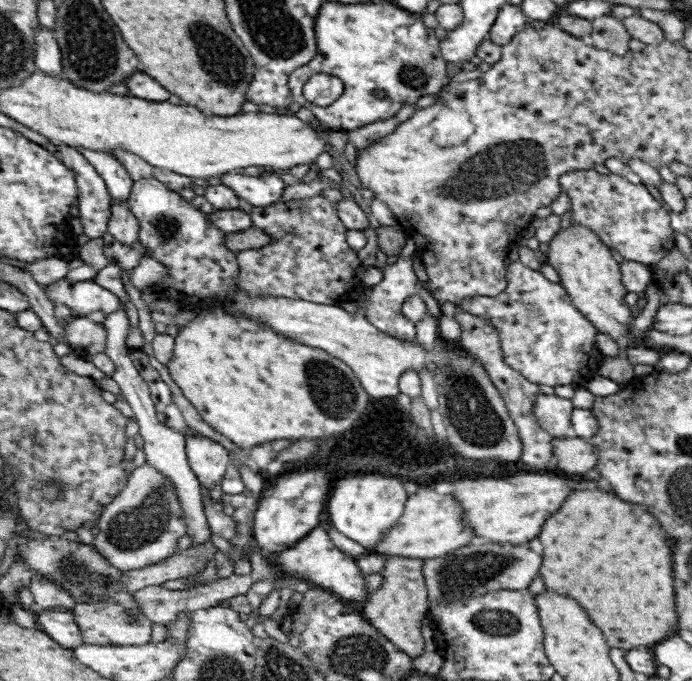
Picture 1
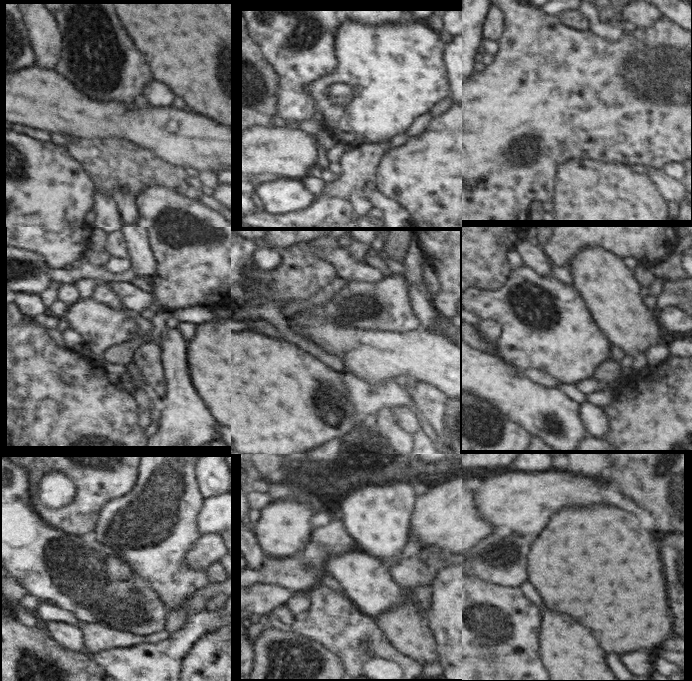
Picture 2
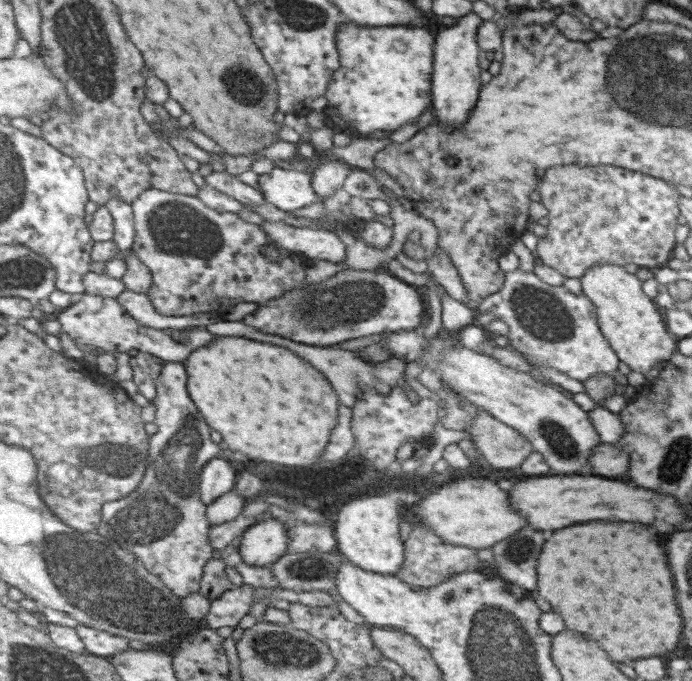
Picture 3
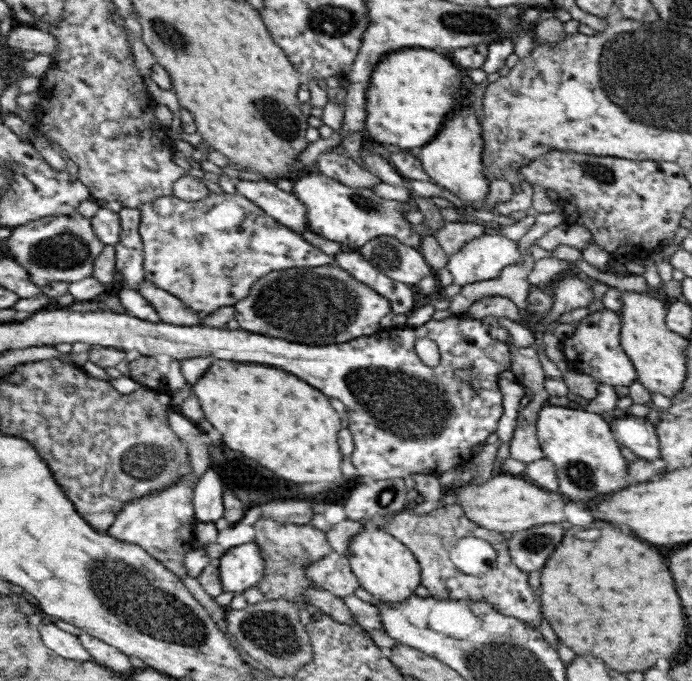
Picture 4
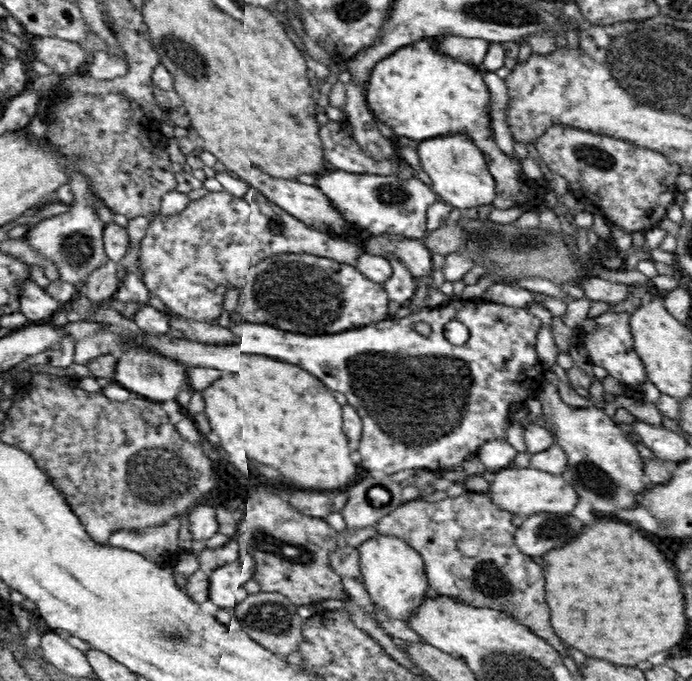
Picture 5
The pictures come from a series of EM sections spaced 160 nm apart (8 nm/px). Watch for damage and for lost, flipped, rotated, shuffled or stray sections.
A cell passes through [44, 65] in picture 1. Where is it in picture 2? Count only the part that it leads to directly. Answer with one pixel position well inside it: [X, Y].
[42, 24]

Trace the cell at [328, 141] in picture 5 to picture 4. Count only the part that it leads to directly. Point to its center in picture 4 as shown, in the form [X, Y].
[339, 167]

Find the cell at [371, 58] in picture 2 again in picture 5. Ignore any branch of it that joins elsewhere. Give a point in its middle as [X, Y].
[421, 95]

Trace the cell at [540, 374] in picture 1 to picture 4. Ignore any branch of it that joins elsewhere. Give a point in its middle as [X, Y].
[594, 348]

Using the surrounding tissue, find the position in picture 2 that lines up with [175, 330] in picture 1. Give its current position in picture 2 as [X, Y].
[182, 322]

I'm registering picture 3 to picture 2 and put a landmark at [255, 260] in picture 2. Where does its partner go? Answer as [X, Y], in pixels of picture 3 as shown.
[257, 257]

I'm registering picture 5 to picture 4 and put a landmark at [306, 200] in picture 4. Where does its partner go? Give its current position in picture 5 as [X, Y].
[306, 190]

